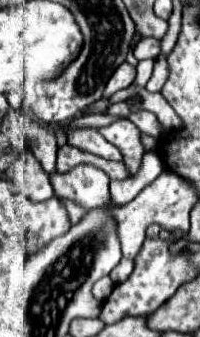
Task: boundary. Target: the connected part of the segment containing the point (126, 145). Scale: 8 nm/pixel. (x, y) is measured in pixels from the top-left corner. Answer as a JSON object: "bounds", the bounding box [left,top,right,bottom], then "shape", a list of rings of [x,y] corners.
{"bounds":[98,119,142,173],"shape":[[[120,119],[120,121],[114,121],[112,125],[108,127],[100,127],[98,133],[110,141],[112,145],[118,145],[118,149],[122,151],[124,155],[124,163],[126,167],[130,169],[130,173],[136,173],[138,167],[140,167],[140,159],[142,159],[142,143],[138,139],[140,131],[134,123],[126,121],[126,119]]]}

